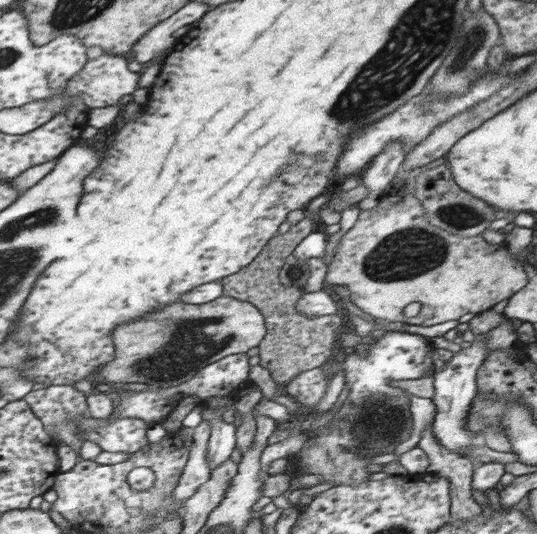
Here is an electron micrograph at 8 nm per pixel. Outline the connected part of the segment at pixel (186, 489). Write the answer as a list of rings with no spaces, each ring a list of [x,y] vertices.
[[[204,419],[193,431],[193,443],[190,448],[189,464],[181,479],[181,485],[175,489],[175,498],[178,501],[187,500],[196,493],[202,483],[206,483],[211,476],[211,467],[208,461],[208,437],[210,424]]]

